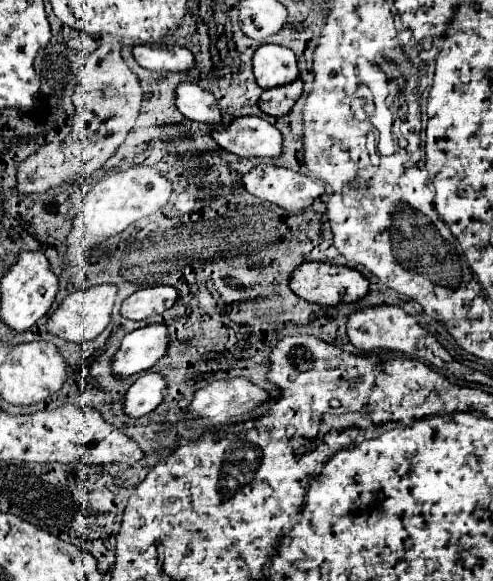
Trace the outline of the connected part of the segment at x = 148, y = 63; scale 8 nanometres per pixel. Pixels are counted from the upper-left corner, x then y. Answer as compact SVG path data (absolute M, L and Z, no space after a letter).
M134 46L134 60L146 70L180 70L186 72L194 66L194 56L182 46Z

